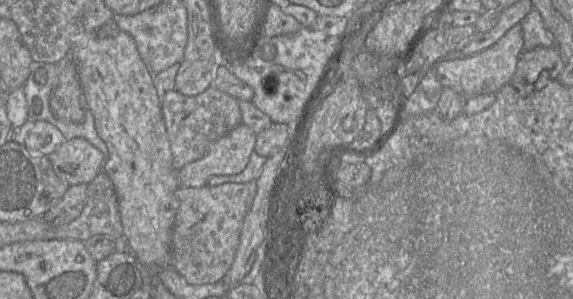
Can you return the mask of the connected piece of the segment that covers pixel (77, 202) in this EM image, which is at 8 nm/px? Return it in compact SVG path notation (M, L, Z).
M88 184L69 186L57 204L41 217L53 226L61 226L72 222L84 209L87 189Z

